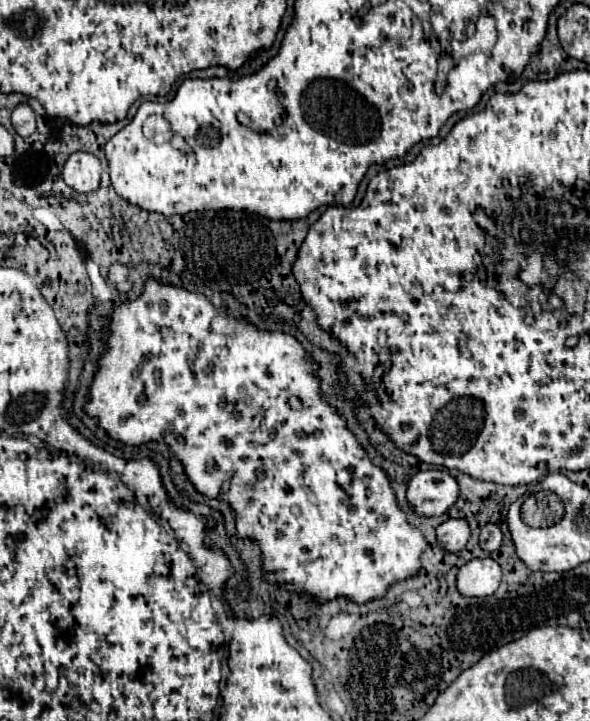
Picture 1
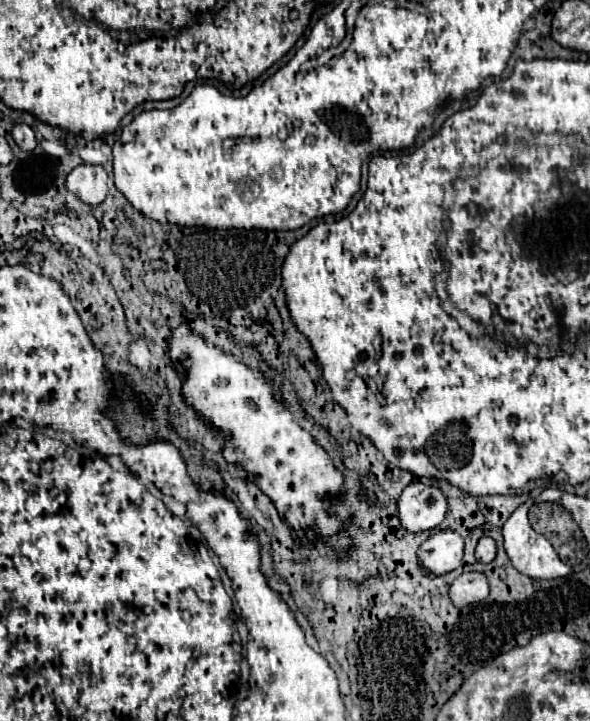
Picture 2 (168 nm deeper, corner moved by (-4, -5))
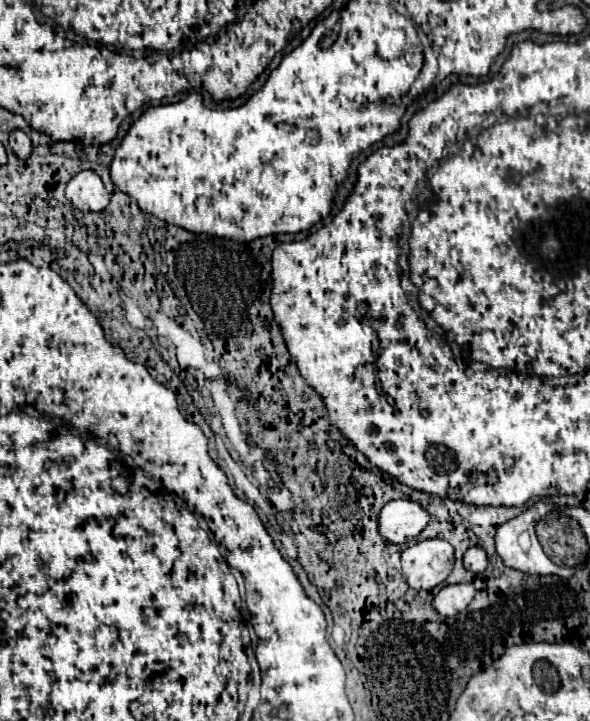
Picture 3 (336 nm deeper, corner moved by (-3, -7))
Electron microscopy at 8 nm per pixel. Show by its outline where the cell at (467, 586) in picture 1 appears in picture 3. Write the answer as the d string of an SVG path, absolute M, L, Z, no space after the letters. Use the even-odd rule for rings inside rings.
M458 583L458 585L444 585L432 599L432 607L442 617L454 617L460 611L468 607L468 603L474 599L474 587L470 583Z

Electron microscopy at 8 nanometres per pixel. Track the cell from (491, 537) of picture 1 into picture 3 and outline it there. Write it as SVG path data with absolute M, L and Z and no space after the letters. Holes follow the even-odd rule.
M470 547L464 553L464 569L472 571L472 573L480 573L486 569L486 565L488 565L488 557L482 547Z

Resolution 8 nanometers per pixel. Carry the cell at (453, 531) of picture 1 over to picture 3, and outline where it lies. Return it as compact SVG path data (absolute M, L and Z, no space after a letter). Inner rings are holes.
M426 539L402 551L402 575L416 591L444 583L452 567L454 547L444 539Z

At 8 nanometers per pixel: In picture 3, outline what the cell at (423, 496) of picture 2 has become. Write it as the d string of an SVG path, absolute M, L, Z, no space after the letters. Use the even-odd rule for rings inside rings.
M410 499L390 501L382 507L378 515L378 533L394 545L404 545L412 541L430 521L424 507Z

